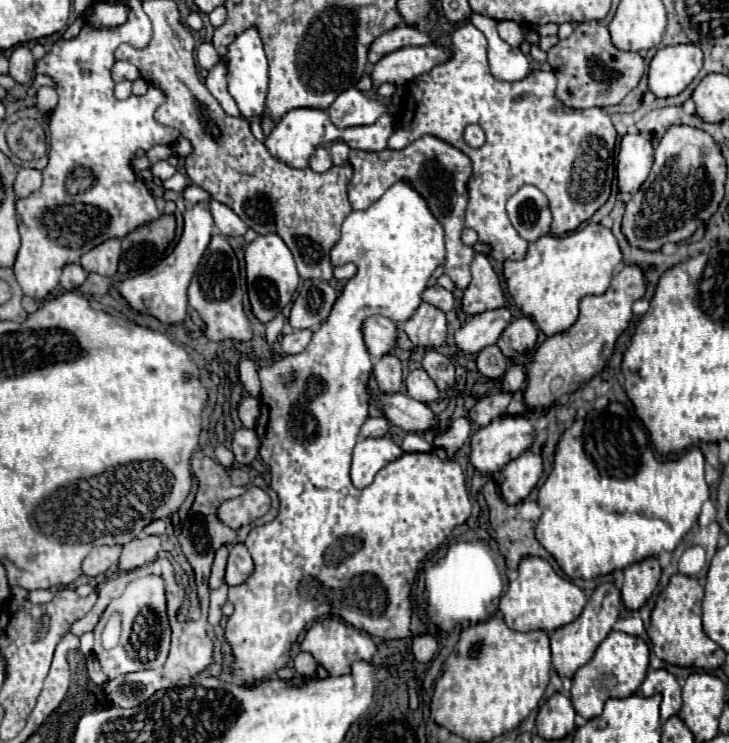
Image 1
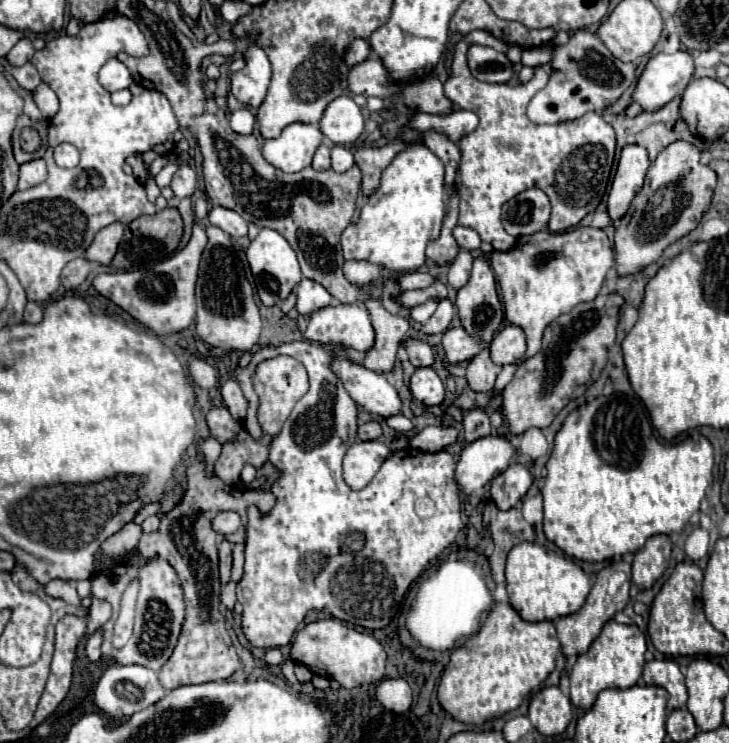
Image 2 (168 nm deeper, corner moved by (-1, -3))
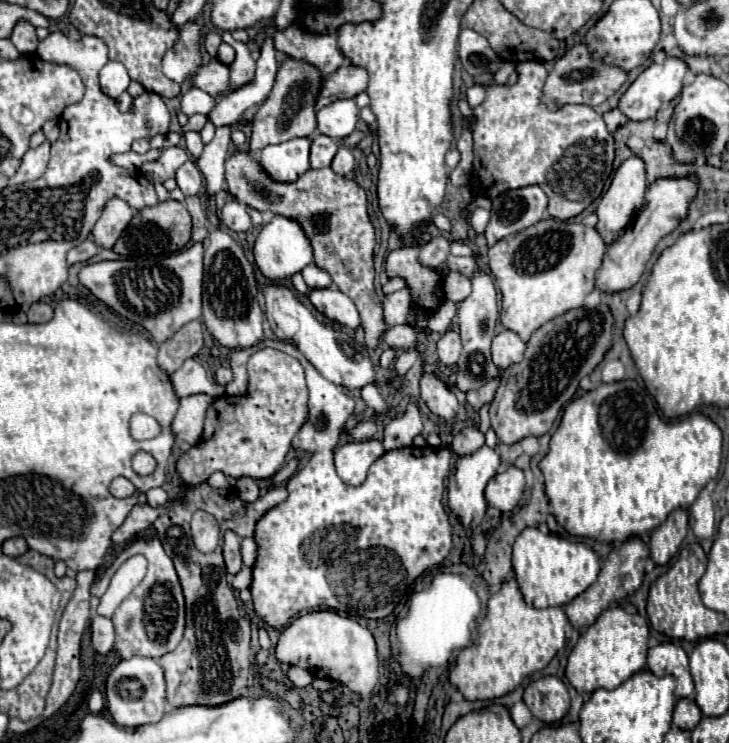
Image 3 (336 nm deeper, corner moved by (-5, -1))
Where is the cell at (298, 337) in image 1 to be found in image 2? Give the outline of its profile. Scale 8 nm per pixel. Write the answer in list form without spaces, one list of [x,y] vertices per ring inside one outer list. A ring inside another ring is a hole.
[[[342,304],[316,310],[316,314],[310,316],[304,338],[324,344],[346,344],[354,350],[368,352],[374,346],[376,334],[366,308]]]

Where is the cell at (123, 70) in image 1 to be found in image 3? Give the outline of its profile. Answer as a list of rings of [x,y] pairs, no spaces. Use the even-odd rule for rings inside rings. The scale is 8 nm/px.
[[[106,62],[106,66],[100,70],[100,88],[106,96],[118,98],[122,92],[126,92],[130,84],[128,70],[120,62]]]

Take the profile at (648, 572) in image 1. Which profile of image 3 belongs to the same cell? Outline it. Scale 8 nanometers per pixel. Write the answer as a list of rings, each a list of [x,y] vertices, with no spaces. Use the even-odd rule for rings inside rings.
[[[686,508],[672,510],[668,520],[664,524],[660,524],[650,534],[648,544],[650,544],[652,560],[658,562],[658,564],[668,564],[670,558],[680,548],[686,532],[688,532],[688,510]]]

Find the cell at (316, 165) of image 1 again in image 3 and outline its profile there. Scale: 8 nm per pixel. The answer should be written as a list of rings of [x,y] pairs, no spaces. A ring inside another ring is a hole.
[[[324,134],[314,136],[310,144],[310,168],[330,166],[332,158],[336,156],[336,150],[338,150],[338,142],[334,138]]]

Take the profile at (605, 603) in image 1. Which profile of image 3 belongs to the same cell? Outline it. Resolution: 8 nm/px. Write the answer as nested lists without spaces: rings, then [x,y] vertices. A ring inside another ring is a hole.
[[[630,538],[626,542],[622,542],[620,546],[612,548],[612,552],[608,554],[604,566],[600,568],[598,580],[586,588],[582,594],[578,594],[578,598],[574,598],[572,602],[568,602],[564,606],[568,620],[576,626],[576,628],[586,628],[588,624],[592,624],[596,620],[596,616],[600,616],[602,610],[606,610],[610,604],[618,602],[620,598],[626,598],[628,594],[632,594],[634,590],[638,590],[643,582],[645,575],[646,561],[650,558],[648,546],[640,538]]]

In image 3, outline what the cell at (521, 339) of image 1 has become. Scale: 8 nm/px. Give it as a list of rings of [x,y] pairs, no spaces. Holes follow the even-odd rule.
[[[502,330],[492,340],[492,362],[504,370],[522,360],[524,348],[526,344],[512,330]]]

